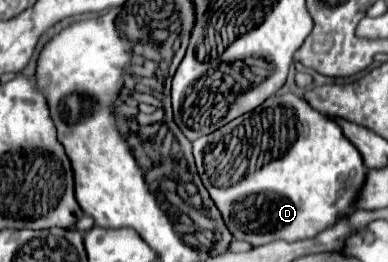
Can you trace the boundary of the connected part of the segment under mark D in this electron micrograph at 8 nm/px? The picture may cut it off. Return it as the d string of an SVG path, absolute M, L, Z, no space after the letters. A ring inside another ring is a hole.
M295 94L271 96L253 112L247 112L213 134L195 140L193 156L203 186L221 212L229 232L235 240L245 240L251 246L261 246L271 240L295 242L317 236L333 226L343 214L349 214L367 172L363 158L343 136L341 128ZM235 204L241 204L241 210L235 210Z

